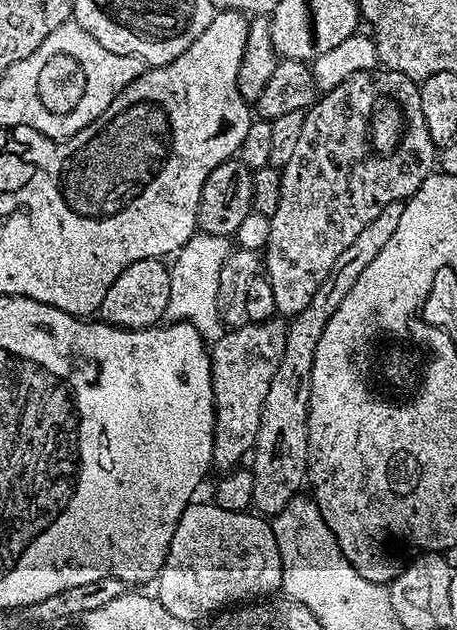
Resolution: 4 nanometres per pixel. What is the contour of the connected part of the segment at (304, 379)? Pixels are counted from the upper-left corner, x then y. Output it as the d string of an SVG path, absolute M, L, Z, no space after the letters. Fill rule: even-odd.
M404 202L389 203L357 239L337 259L333 271L325 275L321 287L317 287L317 295L309 299L309 307L297 316L290 318L285 339L285 355L281 355L281 363L277 367L277 375L273 375L273 383L269 383L269 395L265 395L265 403L261 407L261 427L259 438L255 441L253 472L255 475L254 508L263 515L279 513L294 497L300 496L307 476L307 440L309 439L309 411L311 410L311 372L313 359L317 351L317 343L321 339L321 331L325 331L325 323L333 319L333 311L341 307L341 299L349 295L349 287L357 283L357 275L377 259L377 254L385 243L389 243L393 231L397 231L397 223L401 223L401 211Z

